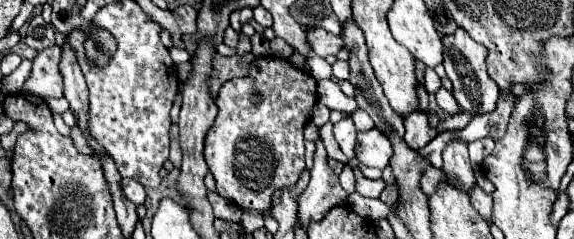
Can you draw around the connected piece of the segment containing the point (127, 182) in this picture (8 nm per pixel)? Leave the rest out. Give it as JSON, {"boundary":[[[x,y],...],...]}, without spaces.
{"boundary":[[[122,179],[122,185],[124,185],[126,197],[128,197],[132,203],[142,205],[142,203],[146,201],[146,191],[144,191],[144,187],[142,187],[138,181],[134,181],[134,179]]]}

